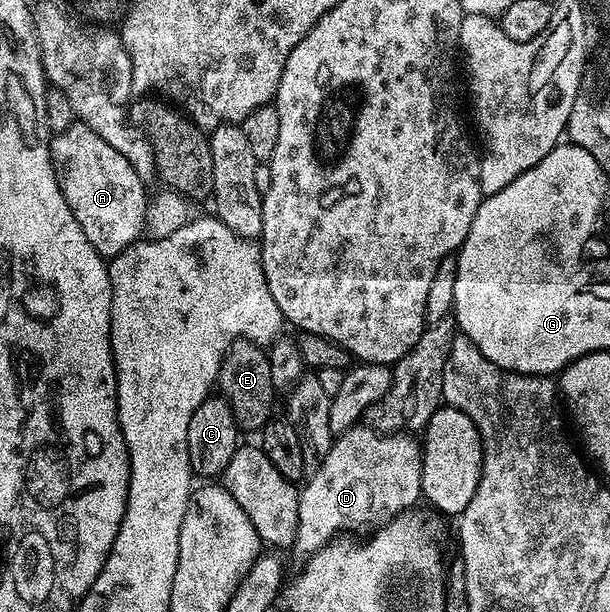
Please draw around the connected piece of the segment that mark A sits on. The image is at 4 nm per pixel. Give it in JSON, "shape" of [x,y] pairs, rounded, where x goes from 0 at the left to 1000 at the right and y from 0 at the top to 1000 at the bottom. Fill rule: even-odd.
{"shape":[[[133,201],[93,212],[82,227],[82,265],[89,270],[98,312],[125,351],[125,364],[131,364],[144,397],[151,397],[166,420],[195,420],[234,386],[241,304],[230,286],[216,279],[216,266],[210,266],[190,240],[170,234],[157,214]]]}

